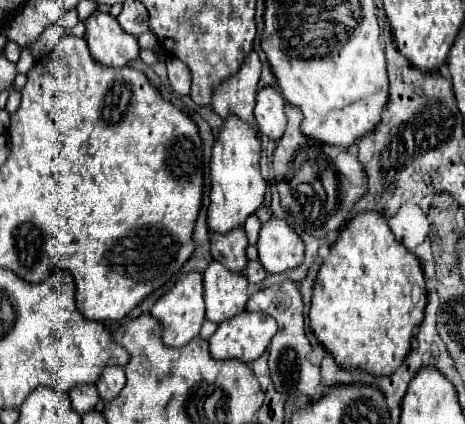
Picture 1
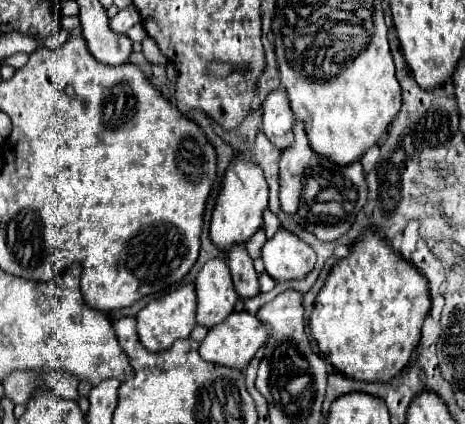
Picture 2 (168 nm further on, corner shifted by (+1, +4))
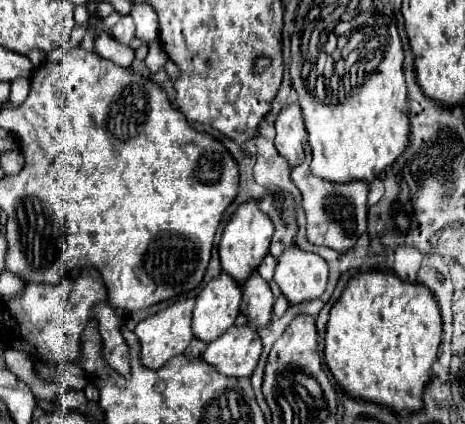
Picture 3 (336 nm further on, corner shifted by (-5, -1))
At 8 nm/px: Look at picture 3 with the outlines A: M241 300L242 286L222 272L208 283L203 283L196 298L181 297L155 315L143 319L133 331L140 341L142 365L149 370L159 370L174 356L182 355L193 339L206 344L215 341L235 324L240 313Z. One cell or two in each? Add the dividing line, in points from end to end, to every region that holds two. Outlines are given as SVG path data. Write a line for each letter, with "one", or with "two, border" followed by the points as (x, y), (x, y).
A: two, border (196, 298), (191, 314), (191, 332), (194, 338)

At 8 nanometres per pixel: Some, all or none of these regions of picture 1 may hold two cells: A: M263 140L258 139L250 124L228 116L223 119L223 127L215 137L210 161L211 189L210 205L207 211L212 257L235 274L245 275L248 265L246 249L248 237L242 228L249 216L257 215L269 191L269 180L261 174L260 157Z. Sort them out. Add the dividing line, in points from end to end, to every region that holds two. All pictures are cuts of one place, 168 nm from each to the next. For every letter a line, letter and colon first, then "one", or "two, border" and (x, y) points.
A: two, border (241, 228), (235, 228), (227, 233), (209, 231)

